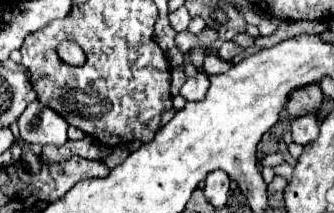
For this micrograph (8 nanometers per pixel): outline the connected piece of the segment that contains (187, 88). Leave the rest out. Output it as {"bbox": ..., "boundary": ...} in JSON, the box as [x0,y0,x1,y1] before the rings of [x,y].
{"bbox":[180,73,210,101],"boundary":[[[200,73],[200,75],[188,79],[188,81],[182,85],[180,95],[186,97],[188,101],[200,101],[200,99],[204,99],[208,87],[210,87],[210,79],[208,79],[208,75],[206,75],[206,73]]]}

